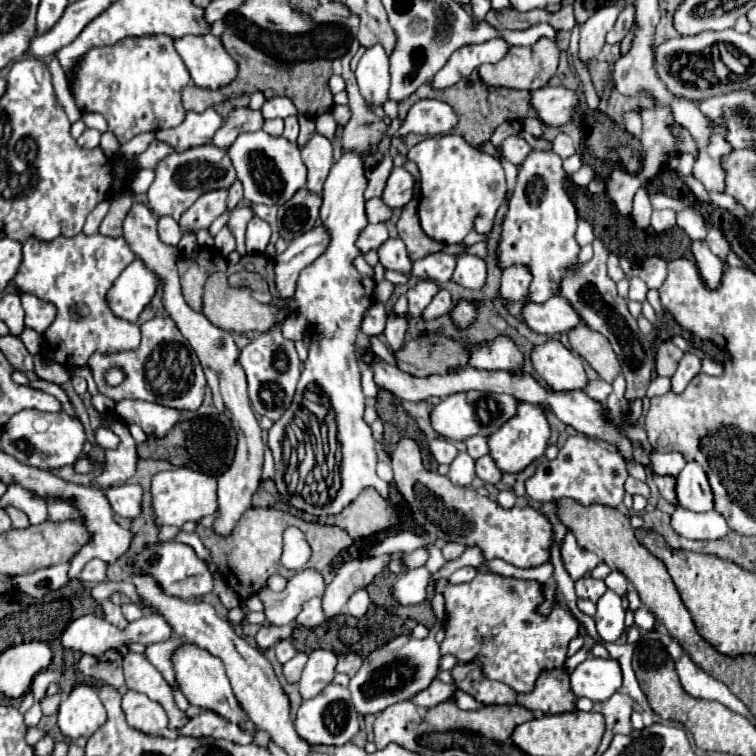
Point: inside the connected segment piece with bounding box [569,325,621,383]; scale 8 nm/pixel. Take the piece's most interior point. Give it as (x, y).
(594, 348)

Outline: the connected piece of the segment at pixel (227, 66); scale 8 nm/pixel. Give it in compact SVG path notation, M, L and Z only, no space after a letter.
M211 33L203 37L185 35L181 39L175 39L175 49L187 65L197 87L215 91L229 85L239 73L235 59Z

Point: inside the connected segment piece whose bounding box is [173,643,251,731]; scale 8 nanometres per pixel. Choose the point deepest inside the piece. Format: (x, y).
(201, 676)

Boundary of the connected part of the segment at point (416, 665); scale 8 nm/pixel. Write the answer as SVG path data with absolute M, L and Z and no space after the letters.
M411 635L395 637L393 641L369 653L357 675L351 677L349 691L355 709L361 715L369 715L369 713L381 713L393 703L411 701L417 693L421 693L433 683L433 679L439 673L439 661L441 661L441 651L433 635L425 639L415 639Z

